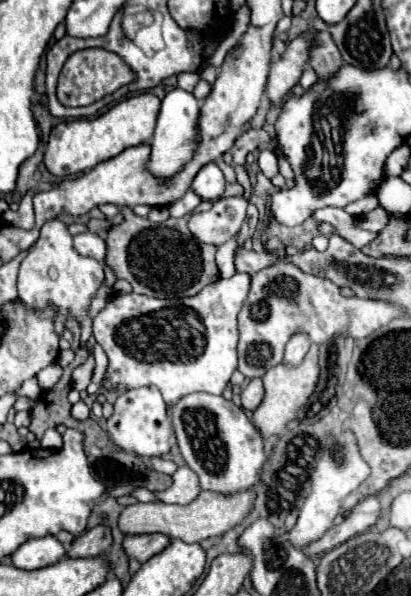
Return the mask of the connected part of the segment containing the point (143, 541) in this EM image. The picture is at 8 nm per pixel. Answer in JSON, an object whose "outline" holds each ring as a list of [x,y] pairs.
{"outline":[[[127,534],[123,538],[125,554],[139,562],[147,562],[151,556],[159,554],[167,544],[169,544],[169,536],[163,534],[137,534],[137,536]]]}

